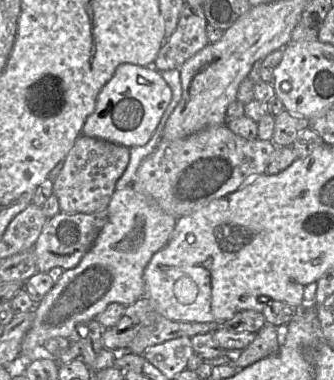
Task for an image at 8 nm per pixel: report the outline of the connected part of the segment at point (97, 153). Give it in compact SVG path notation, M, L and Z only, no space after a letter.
M80 135L63 162L53 184L60 212L91 214L107 208L115 185L130 160L129 148Z

